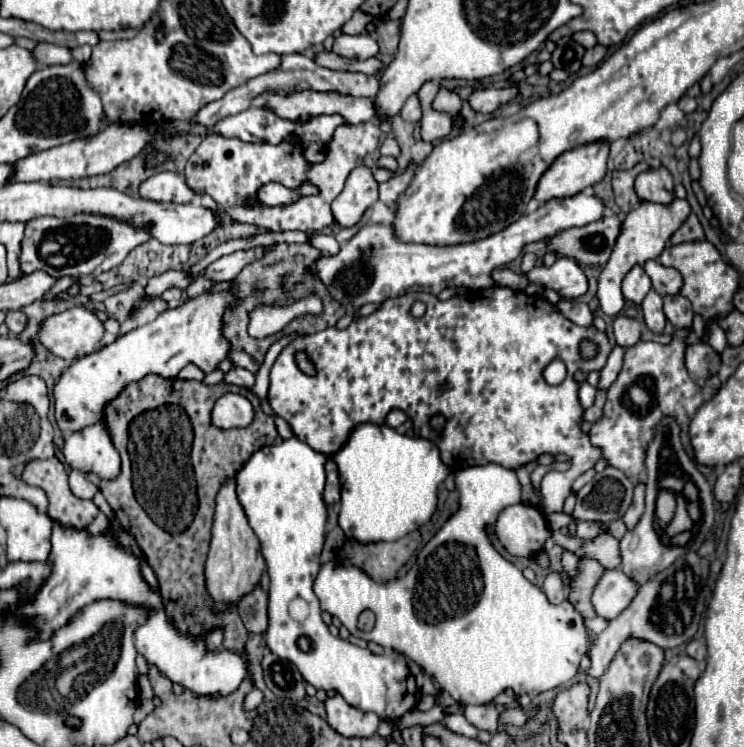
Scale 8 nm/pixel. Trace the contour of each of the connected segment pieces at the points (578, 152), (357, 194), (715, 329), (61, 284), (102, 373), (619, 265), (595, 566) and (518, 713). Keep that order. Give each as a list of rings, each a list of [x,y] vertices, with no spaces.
[[[593,142],[593,144],[583,144],[573,150],[563,152],[555,162],[543,172],[539,178],[539,186],[535,188],[535,200],[547,202],[551,198],[569,198],[579,194],[587,186],[595,186],[597,182],[603,180],[607,172],[607,156],[609,156],[609,144],[607,142]]]
[[[359,164],[357,168],[353,168],[345,180],[343,192],[331,204],[335,222],[339,222],[341,226],[357,224],[363,212],[379,200],[377,186],[379,184],[373,178],[373,172],[369,166]]]
[[[717,322],[711,324],[711,334],[709,334],[709,344],[717,350],[717,352],[723,352],[723,348],[727,346],[727,340],[725,340],[725,334],[723,330],[717,326]]]
[[[59,278],[59,280],[57,280],[57,284],[55,284],[47,294],[45,294],[45,300],[53,300],[59,292],[69,290],[73,284],[75,284],[75,280],[73,280],[73,278]]]
[[[217,282],[201,296],[183,302],[177,308],[161,312],[153,322],[139,326],[115,342],[103,346],[95,354],[77,358],[55,382],[55,420],[63,434],[73,434],[85,426],[93,426],[103,418],[103,406],[113,400],[129,382],[137,382],[147,374],[175,378],[187,364],[213,372],[225,358],[231,344],[223,338],[223,314],[235,306],[235,282]]]
[[[675,198],[669,206],[655,204],[655,202],[641,202],[637,208],[633,208],[625,216],[619,238],[615,242],[615,250],[613,250],[609,262],[605,264],[605,268],[603,268],[603,272],[599,274],[599,280],[597,280],[599,282],[599,288],[597,288],[599,306],[607,316],[617,316],[625,306],[625,298],[623,298],[623,292],[621,292],[621,282],[623,282],[625,274],[635,264],[657,258],[661,254],[661,250],[667,246],[671,234],[685,222],[685,218],[689,214],[691,214],[689,202]]]
[[[581,558],[577,566],[577,574],[569,582],[569,602],[575,606],[583,618],[595,618],[595,610],[591,606],[591,590],[595,590],[595,582],[605,574],[605,566],[593,558]]]
[[[505,708],[503,712],[501,712],[501,722],[503,724],[507,724],[507,726],[523,726],[527,720],[529,720],[529,716],[531,716],[531,712],[525,712],[525,710],[521,710],[521,708]]]

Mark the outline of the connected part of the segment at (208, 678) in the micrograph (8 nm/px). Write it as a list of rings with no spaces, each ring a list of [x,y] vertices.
[[[165,610],[149,616],[149,620],[135,632],[135,648],[138,654],[147,658],[149,664],[155,664],[169,680],[181,684],[183,688],[193,690],[197,696],[219,696],[233,692],[247,674],[247,658],[233,654],[231,650],[207,652],[203,638],[191,638],[179,634],[171,624]]]

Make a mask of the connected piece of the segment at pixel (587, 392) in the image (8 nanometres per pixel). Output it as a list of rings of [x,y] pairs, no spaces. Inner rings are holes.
[[[588,382],[581,384],[579,388],[579,400],[583,404],[583,408],[591,408],[595,402],[597,388],[591,386]]]

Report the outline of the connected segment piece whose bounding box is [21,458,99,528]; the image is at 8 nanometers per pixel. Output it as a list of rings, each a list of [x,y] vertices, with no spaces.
[[[57,458],[33,460],[23,470],[23,482],[43,488],[49,498],[49,518],[73,528],[87,528],[97,516],[99,508],[93,500],[73,496],[67,484],[67,470]]]

